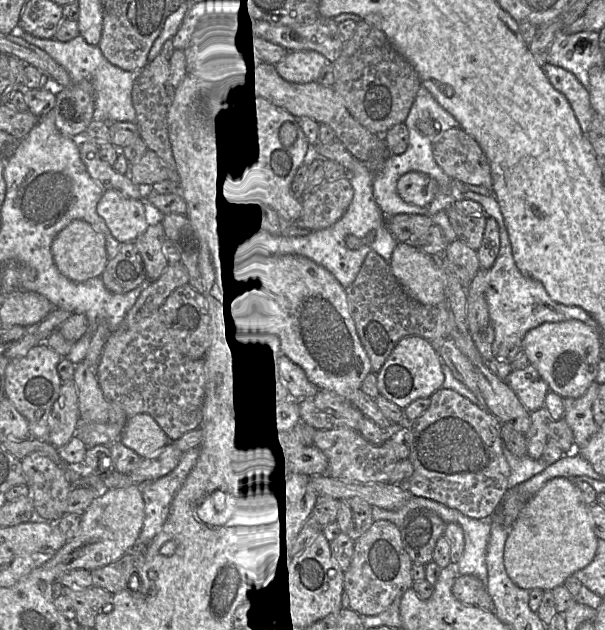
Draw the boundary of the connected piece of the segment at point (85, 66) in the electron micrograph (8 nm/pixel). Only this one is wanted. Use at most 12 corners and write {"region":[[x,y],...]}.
{"region":[[23,38],[95,91],[93,120],[135,122],[132,87],[143,68],[111,64],[98,45]]}

